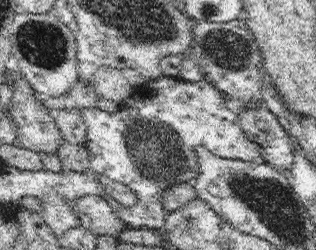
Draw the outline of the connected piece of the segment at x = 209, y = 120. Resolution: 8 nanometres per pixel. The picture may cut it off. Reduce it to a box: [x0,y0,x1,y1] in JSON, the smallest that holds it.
[80,77,261,228]

